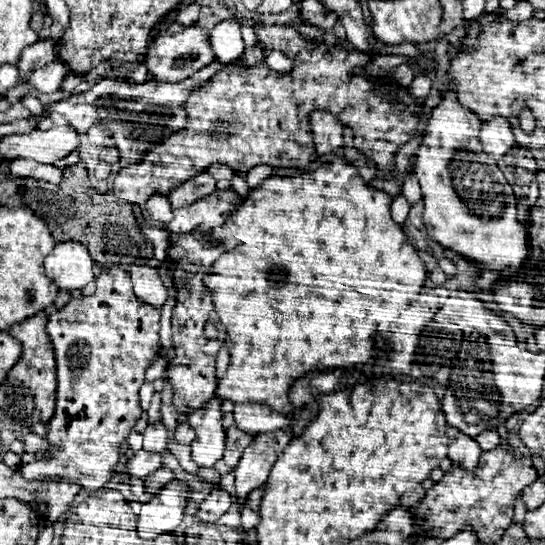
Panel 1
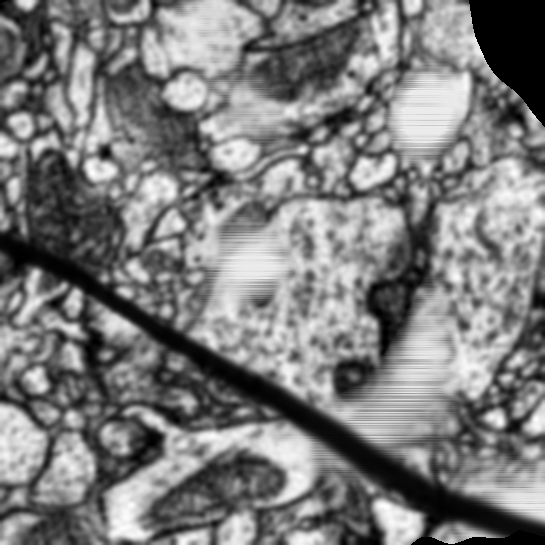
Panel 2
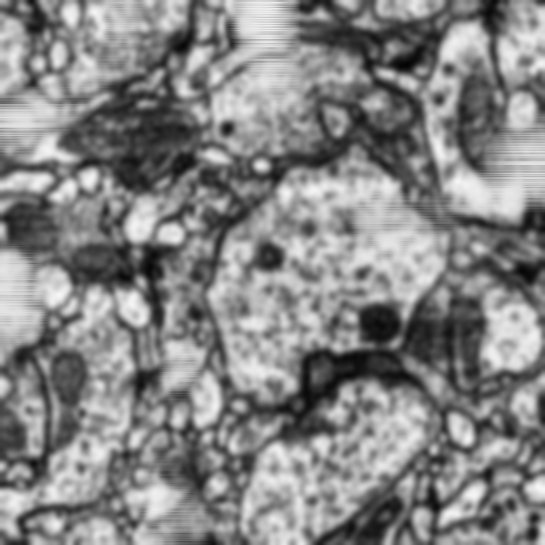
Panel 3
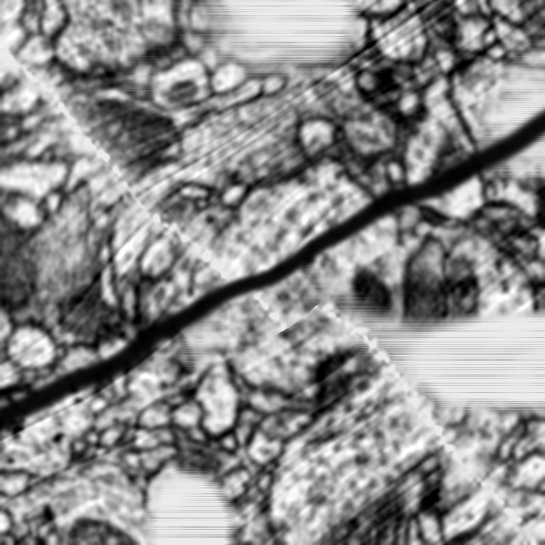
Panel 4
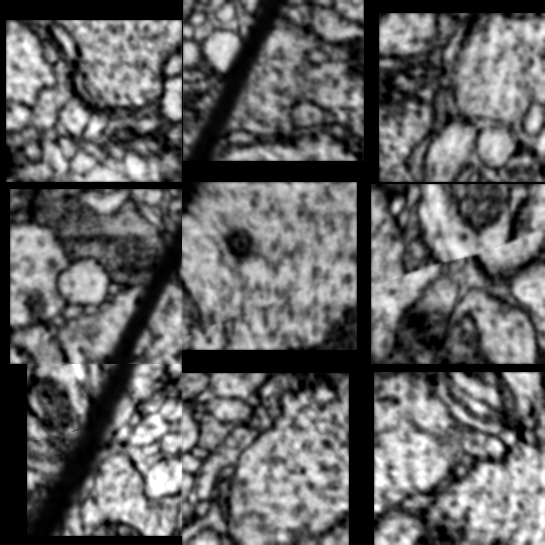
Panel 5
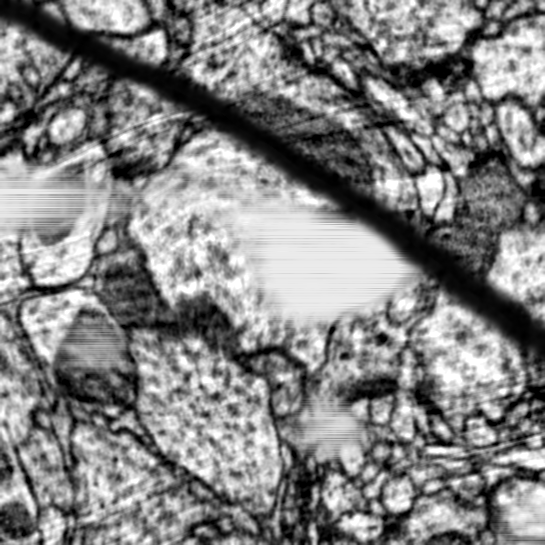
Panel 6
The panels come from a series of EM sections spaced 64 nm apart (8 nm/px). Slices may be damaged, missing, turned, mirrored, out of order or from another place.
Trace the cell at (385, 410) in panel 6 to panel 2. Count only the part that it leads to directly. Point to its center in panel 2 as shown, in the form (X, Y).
(381, 142)

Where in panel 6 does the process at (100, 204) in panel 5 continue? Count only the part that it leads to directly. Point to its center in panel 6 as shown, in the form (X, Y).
(446, 210)

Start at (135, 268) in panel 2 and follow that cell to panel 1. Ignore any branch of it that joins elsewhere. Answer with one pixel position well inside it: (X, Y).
(220, 172)

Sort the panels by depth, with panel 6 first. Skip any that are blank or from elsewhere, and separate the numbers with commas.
6, 5, 1, 4, 3, 2

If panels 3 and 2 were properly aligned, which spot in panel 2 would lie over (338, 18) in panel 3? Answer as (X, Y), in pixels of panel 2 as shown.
(67, 400)

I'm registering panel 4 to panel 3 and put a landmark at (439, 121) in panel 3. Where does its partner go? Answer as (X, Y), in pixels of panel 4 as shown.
(414, 150)

